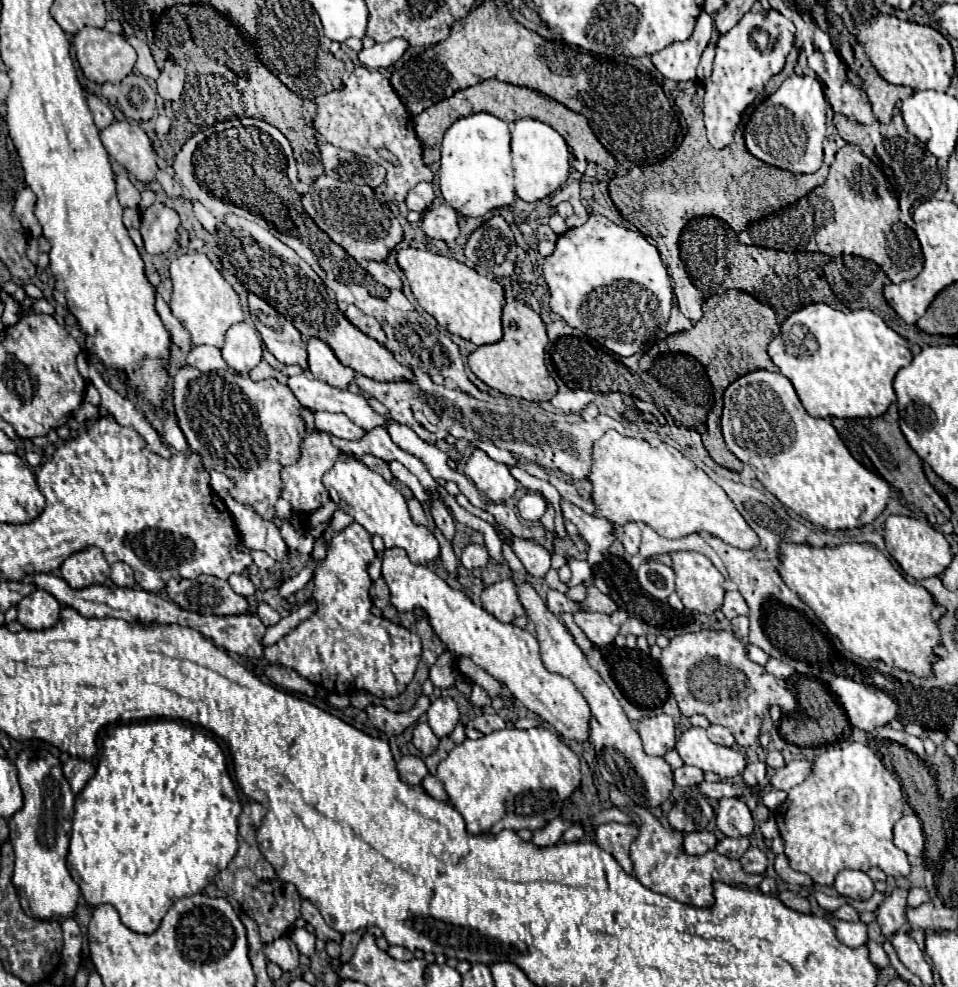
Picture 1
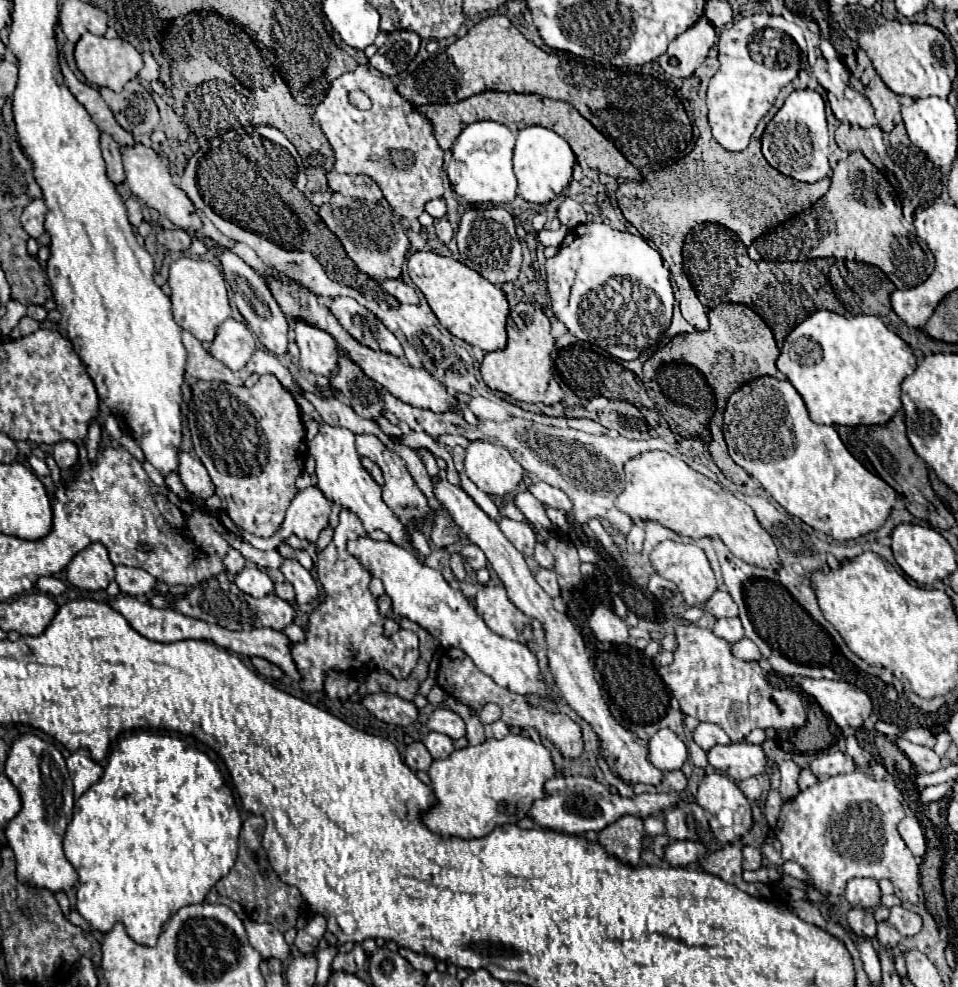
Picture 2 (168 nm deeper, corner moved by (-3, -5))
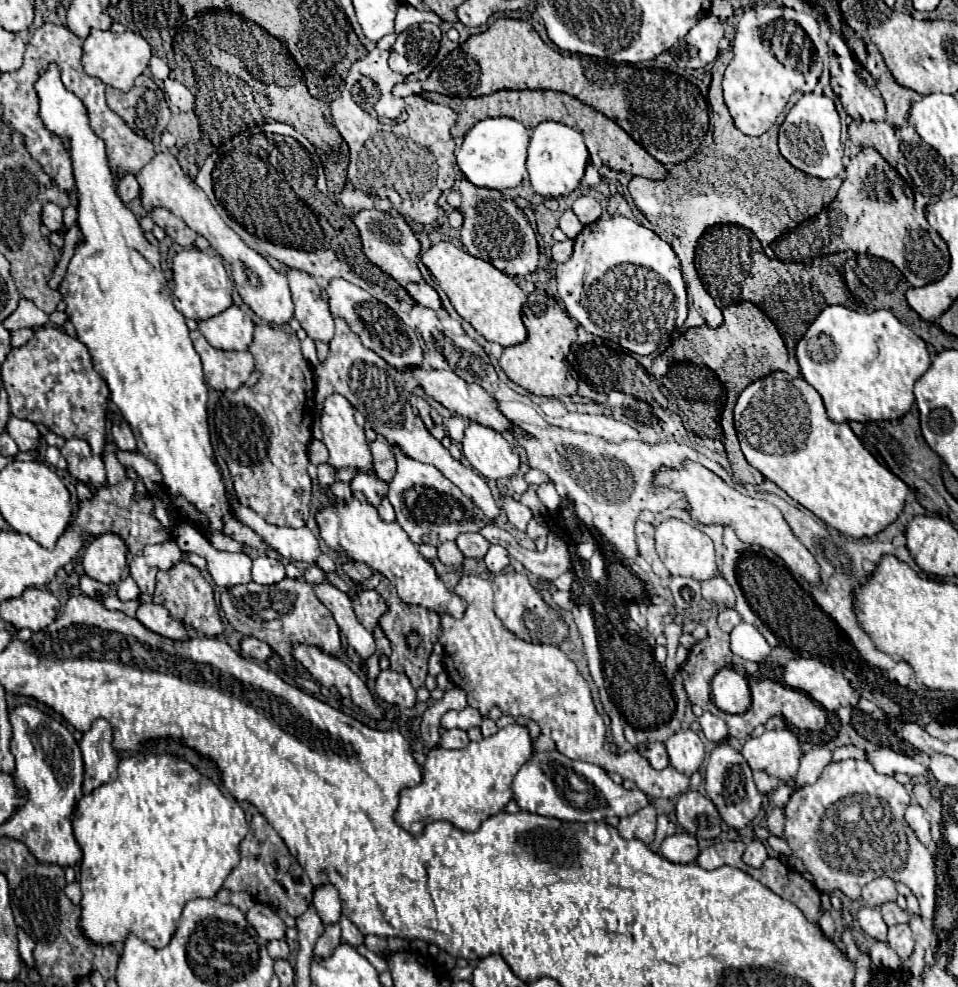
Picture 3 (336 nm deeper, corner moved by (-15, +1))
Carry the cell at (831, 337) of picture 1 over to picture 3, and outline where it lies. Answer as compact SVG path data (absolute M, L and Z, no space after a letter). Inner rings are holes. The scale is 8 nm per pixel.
M827 306L797 344L803 378L821 394L833 422L897 420L915 402L913 384L929 370L925 342L901 324L893 312L859 314L845 306Z

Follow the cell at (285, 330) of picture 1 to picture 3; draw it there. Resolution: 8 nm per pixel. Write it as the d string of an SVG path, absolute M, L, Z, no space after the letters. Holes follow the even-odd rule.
M159 152L139 174L137 182L141 186L141 202L147 212L153 208L167 208L177 218L181 218L191 230L205 236L211 244L211 248L229 264L231 276L235 282L235 288L243 302L263 320L269 324L287 324L289 318L293 318L293 302L289 294L289 284L285 272L275 272L271 264L253 248L249 248L217 214L217 210L211 206L209 198L203 194L203 190L181 170L175 156L169 152Z

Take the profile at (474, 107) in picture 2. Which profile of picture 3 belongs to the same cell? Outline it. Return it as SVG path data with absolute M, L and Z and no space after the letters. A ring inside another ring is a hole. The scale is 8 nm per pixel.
M499 90L487 96L479 96L479 98L451 98L451 96L443 96L443 94L435 94L435 92L421 92L423 98L437 102L437 104L445 104L451 106L457 112L457 122L451 128L453 136L463 136L473 124L477 124L479 120L485 118L495 118L495 116L507 116L507 118L515 118L519 120L525 128L535 128L537 124L545 122L545 120L555 120L561 124L567 124L569 128L579 130L583 135L585 145L589 151L590 162L599 170L602 165L609 166L611 170L619 170L619 172L629 172L633 176L645 176L649 180L663 180L667 176L667 168L661 162L655 162L655 158L651 158L651 154L647 154L647 150L643 150L643 146L639 146L619 124L615 124L613 120L609 120L607 116L603 116L601 112L593 110L591 106L579 102L577 98L571 98L569 94L563 92L553 92L553 90Z

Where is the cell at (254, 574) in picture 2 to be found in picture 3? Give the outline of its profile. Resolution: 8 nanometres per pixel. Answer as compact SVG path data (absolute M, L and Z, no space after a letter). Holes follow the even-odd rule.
M259 554L253 560L253 580L257 584L275 584L285 578L285 566L279 558Z

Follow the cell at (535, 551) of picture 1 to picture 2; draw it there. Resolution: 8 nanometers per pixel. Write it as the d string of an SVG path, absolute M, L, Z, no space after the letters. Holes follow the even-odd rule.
M503 518L499 522L501 532L507 536L507 540L525 556L525 558L533 558L533 550L535 550L535 532L529 524L525 522L515 522L509 518Z

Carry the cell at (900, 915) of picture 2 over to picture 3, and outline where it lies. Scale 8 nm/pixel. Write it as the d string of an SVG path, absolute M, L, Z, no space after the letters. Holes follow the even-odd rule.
M887 902L879 910L881 910L881 916L887 922L887 926L901 924L901 922L909 922L909 916L911 916L909 912L903 912L895 902Z

